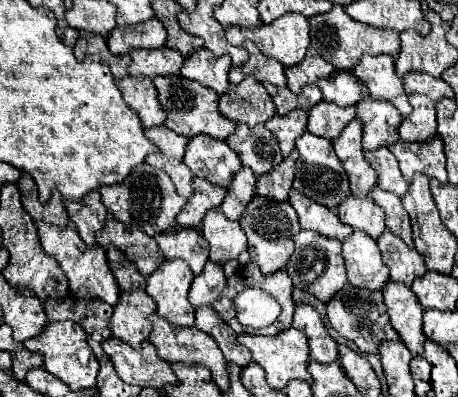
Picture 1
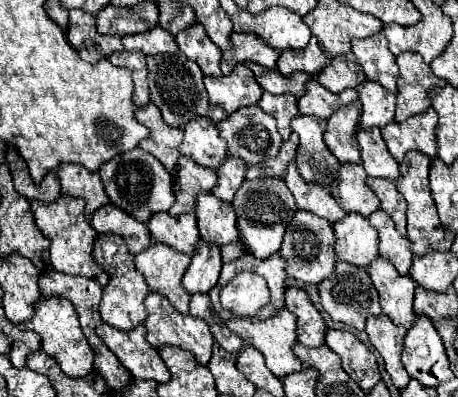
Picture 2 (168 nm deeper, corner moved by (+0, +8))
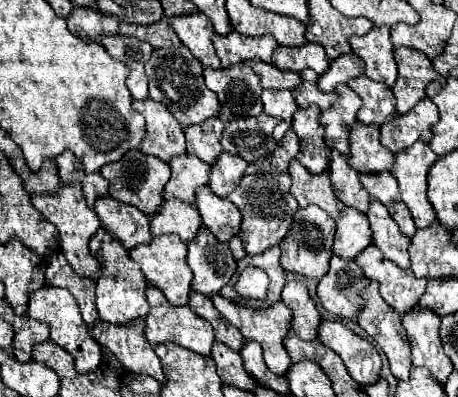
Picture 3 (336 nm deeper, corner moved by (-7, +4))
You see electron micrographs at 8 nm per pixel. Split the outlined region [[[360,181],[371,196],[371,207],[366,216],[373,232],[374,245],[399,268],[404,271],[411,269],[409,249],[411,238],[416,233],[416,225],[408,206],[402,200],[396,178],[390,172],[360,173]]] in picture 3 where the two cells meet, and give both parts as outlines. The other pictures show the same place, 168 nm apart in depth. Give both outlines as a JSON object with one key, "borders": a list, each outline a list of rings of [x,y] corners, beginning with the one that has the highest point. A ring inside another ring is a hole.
{"borders":[[[[390,172],[360,173],[360,181],[371,199],[379,200],[384,207],[388,208],[403,236],[411,239],[416,233],[416,225],[408,206],[402,200],[399,185],[393,174]]],[[[371,199],[371,207],[366,216],[373,232],[373,243],[382,255],[404,271],[411,269],[409,255],[411,239],[403,236],[388,208],[379,200]]]]}

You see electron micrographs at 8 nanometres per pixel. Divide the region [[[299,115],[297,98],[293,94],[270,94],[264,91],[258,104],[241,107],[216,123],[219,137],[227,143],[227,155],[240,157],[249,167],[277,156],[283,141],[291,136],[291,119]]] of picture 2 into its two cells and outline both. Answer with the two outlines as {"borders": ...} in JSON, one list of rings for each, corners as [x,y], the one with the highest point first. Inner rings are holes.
{"borders":[[[[264,91],[259,99],[258,106],[263,112],[269,114],[276,121],[276,128],[281,134],[283,141],[291,136],[291,119],[299,115],[297,98],[293,94],[270,94]]],[[[254,104],[254,106],[241,107],[227,115],[227,118],[216,123],[219,137],[227,143],[227,155],[240,157],[249,167],[261,164],[261,162],[277,156],[283,145],[281,134],[276,128],[276,121],[269,116],[263,109]]]]}

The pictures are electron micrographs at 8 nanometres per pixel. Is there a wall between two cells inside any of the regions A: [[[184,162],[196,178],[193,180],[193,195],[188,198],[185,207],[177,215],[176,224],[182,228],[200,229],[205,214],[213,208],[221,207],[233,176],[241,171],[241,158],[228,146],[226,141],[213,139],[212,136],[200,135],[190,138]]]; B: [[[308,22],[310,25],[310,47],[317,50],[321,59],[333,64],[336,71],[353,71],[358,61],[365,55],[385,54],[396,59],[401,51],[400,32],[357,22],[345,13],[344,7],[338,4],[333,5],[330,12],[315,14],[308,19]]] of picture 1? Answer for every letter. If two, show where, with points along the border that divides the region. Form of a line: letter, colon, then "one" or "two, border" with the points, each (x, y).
A: two, border (196, 177), (207, 179), (217, 186), (226, 189)
B: one

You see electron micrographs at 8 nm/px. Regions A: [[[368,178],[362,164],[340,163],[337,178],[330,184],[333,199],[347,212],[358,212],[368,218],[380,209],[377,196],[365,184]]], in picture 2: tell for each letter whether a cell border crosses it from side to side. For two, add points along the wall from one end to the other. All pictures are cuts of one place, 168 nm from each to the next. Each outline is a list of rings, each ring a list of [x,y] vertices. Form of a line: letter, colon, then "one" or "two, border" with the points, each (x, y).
A: one

